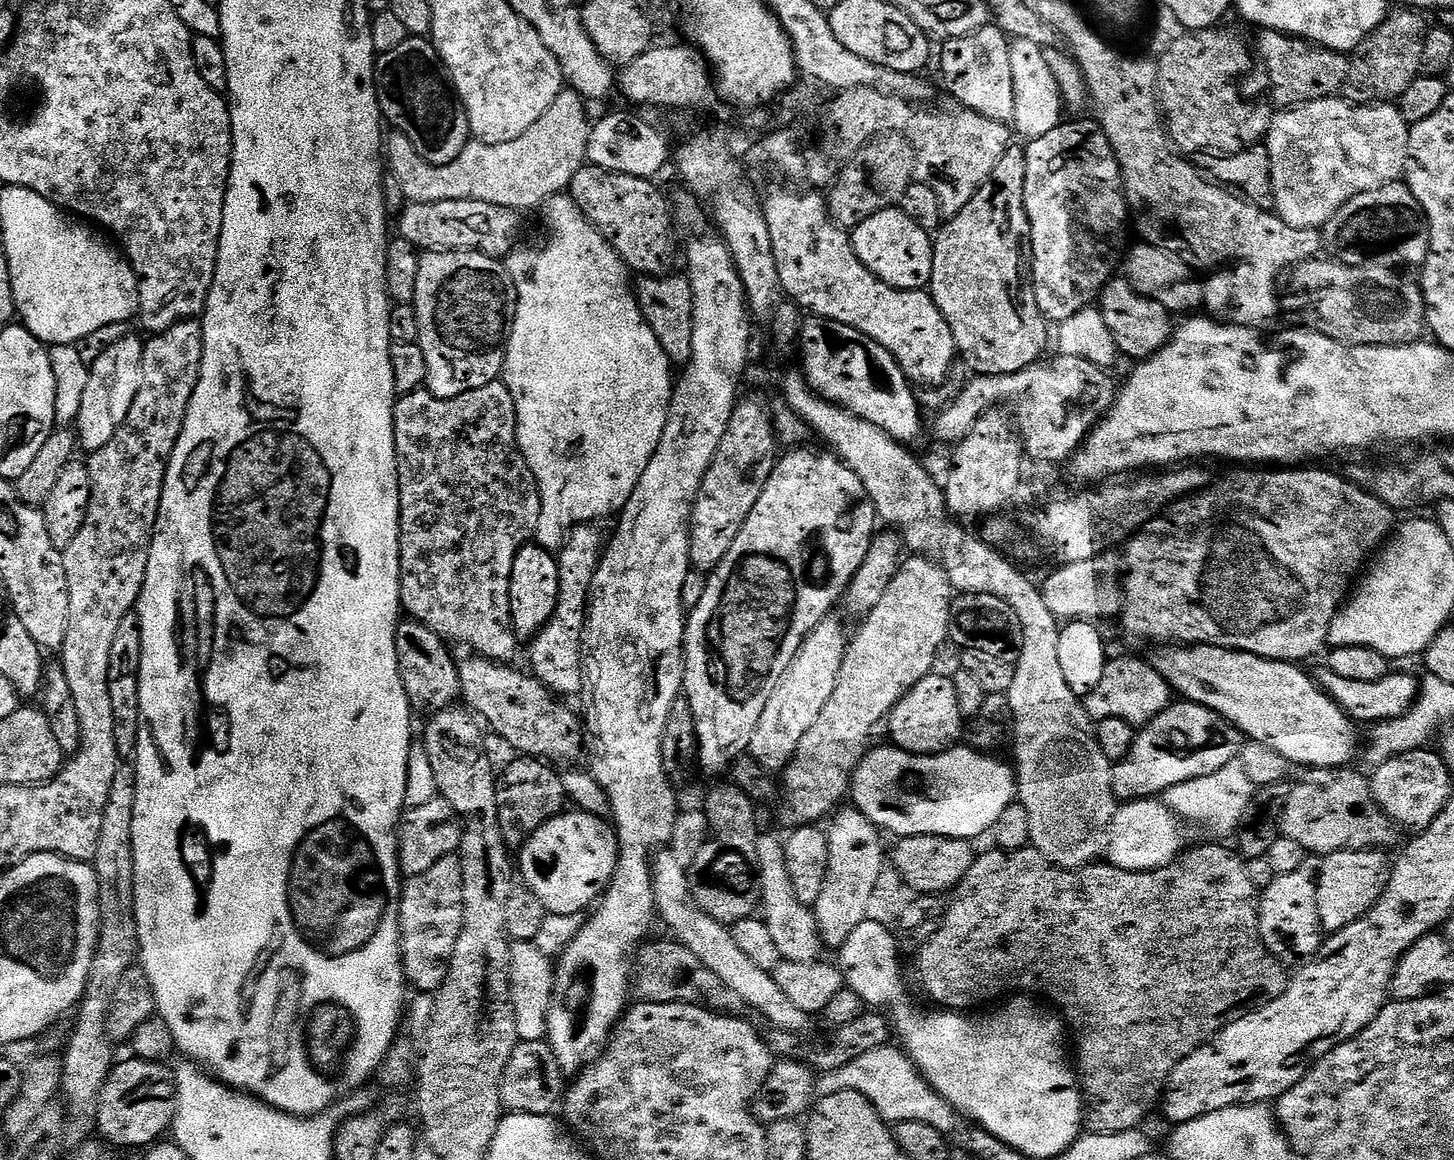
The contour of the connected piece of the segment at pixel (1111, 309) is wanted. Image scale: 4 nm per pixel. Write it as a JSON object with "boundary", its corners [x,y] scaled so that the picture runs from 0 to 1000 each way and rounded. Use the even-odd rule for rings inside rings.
{"boundary":[[[774,241],[763,241],[757,251],[755,265],[758,278],[761,278],[761,284],[763,284],[771,308],[791,309],[806,291],[807,279],[803,277],[805,270],[796,260],[781,253]]]}

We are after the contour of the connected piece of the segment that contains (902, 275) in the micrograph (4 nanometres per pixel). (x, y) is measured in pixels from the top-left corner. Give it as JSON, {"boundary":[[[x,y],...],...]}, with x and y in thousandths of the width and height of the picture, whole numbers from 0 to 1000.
{"boundary":[[[619,178],[610,179],[585,197],[586,215],[589,222],[607,243],[613,248],[639,247],[641,241],[642,204],[631,191],[626,191]]]}

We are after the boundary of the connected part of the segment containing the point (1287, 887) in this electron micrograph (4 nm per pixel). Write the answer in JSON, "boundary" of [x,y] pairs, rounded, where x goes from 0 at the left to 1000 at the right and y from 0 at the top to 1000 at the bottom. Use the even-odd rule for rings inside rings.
{"boundary":[[[898,740],[895,747],[893,747],[893,750],[884,755],[878,755],[875,761],[869,766],[865,776],[867,811],[873,824],[876,824],[881,829],[885,829],[885,828],[900,829],[909,820],[909,801],[906,791],[906,758],[906,742]]]}

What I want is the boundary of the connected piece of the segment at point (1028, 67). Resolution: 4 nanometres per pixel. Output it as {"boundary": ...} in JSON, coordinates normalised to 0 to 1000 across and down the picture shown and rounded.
{"boundary":[[[698,32],[696,36],[696,44],[694,47],[694,59],[695,61],[695,72],[697,76],[697,100],[695,108],[697,113],[702,118],[706,118],[706,122],[711,122],[722,112],[725,112],[730,105],[730,84],[726,67],[717,47],[717,41],[704,32]]]}

